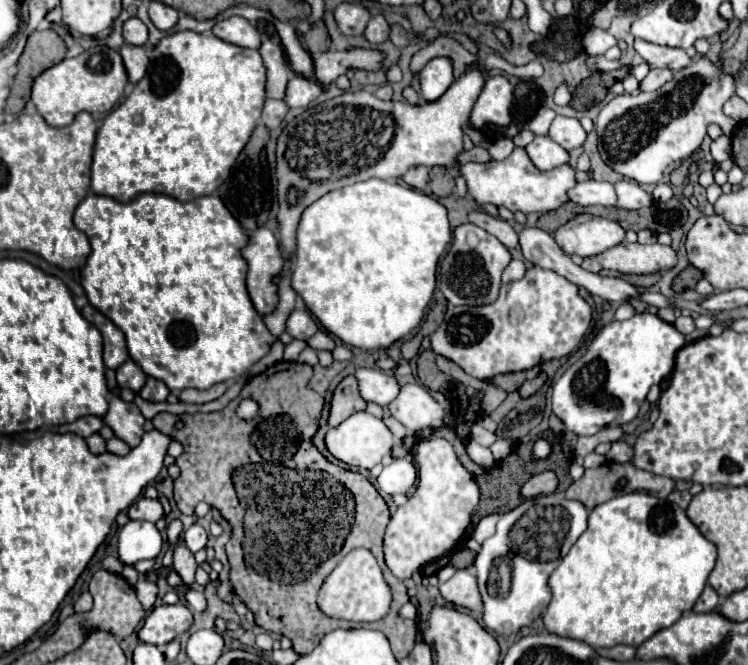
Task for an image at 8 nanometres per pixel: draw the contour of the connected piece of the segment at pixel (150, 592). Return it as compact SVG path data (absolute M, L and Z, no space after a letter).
M142 574L140 578L138 578L138 582L136 582L136 592L138 592L138 600L142 602L142 606L144 606L144 610L150 610L152 606L154 606L154 602L156 602L156 596L158 596L158 586L156 586L156 582L150 582L148 580L148 574Z

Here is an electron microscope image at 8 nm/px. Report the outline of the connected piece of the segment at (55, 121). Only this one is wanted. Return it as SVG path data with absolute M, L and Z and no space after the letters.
M92 46L76 58L64 58L44 70L32 86L32 102L50 126L68 126L78 112L110 112L124 94L128 74L122 56L108 46Z

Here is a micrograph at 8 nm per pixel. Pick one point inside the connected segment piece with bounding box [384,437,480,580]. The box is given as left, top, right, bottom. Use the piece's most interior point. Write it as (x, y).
(429, 524)

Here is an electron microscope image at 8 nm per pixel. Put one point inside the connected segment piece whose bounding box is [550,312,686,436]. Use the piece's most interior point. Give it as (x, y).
(606, 386)

